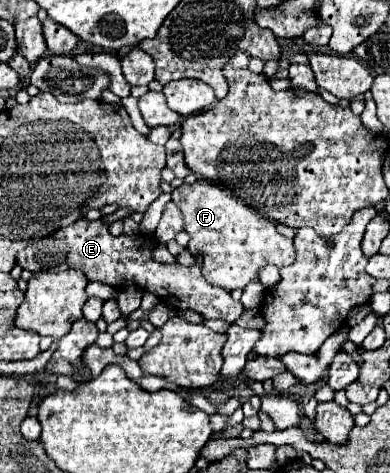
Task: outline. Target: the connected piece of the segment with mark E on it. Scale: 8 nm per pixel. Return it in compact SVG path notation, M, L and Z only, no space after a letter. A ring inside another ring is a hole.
M85 218L59 228L55 234L45 236L43 240L35 242L33 246L23 248L17 254L17 264L25 270L41 272L43 270L53 270L61 272L67 268L79 268L85 272L85 276L93 282L99 280L103 284L109 284L113 288L127 288L127 286L137 286L143 292L151 292L159 298L169 298L169 296L179 296L185 298L185 308L197 310L205 318L221 318L227 324L235 324L237 318L245 312L243 304L231 296L229 290L211 286L203 274L201 274L201 254L193 254L195 264L193 266L183 266L183 264L161 264L151 258L151 250L155 248L155 240L141 234L137 238L129 238L125 234L113 238L109 234L109 228L101 222L89 222ZM43 258L43 266L41 266Z

